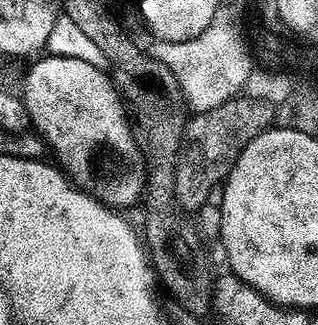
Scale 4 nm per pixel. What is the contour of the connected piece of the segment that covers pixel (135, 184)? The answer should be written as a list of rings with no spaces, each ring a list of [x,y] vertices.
[[[45,54],[36,61],[24,79],[22,98],[35,134],[44,140],[51,154],[52,151],[56,154],[55,162],[60,170],[71,179],[73,187],[85,191],[103,207],[124,209],[120,207],[132,207],[135,203],[137,206],[146,188],[149,166],[145,148],[132,132],[129,108],[116,90],[111,74],[74,57]]]

